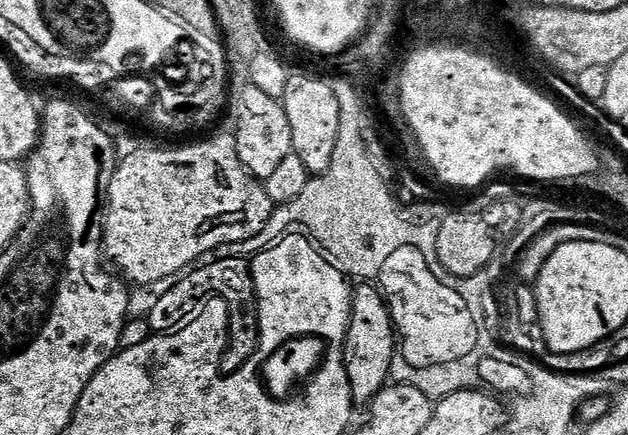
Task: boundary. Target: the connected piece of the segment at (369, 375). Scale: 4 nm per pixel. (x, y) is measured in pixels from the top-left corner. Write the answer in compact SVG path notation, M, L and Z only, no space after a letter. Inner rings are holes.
M357 284L352 290L352 318L344 340L346 389L357 406L358 404L361 407L367 406L384 390L384 386L389 384L392 360L396 354L398 354L397 331L383 293L375 284Z

